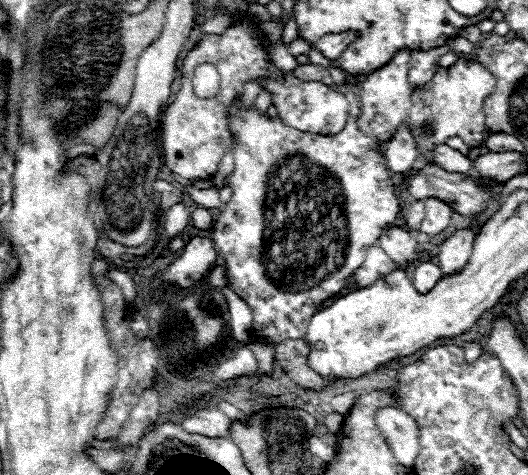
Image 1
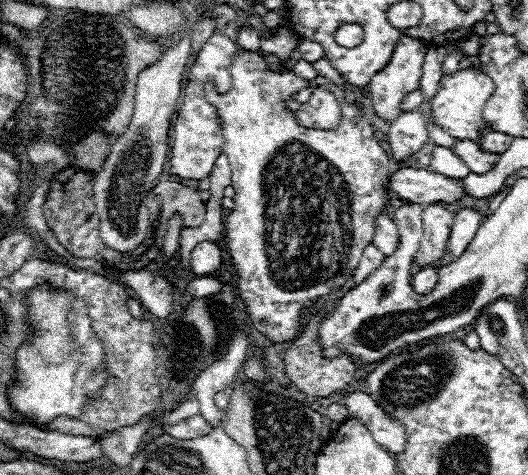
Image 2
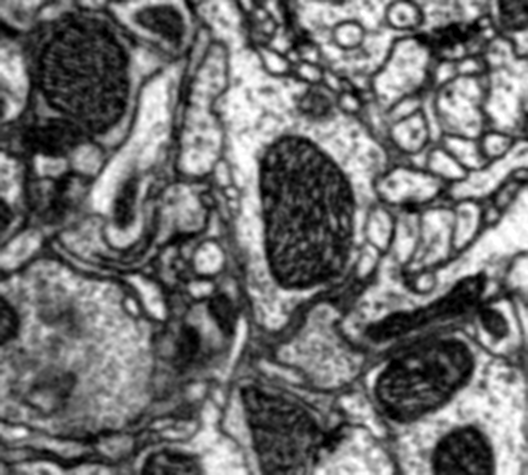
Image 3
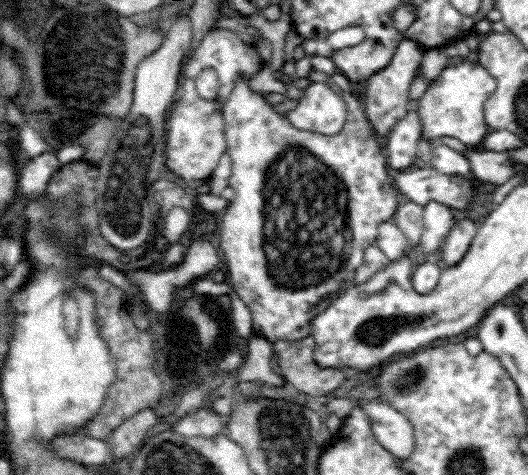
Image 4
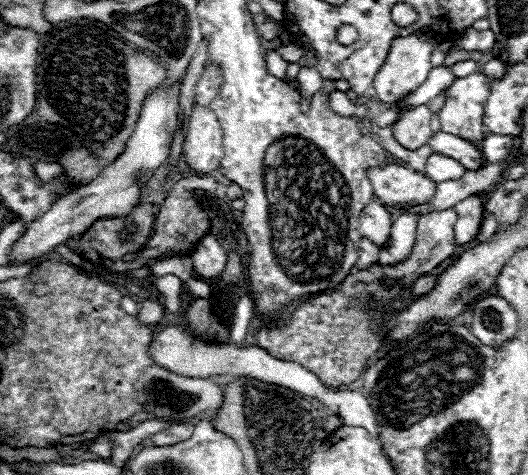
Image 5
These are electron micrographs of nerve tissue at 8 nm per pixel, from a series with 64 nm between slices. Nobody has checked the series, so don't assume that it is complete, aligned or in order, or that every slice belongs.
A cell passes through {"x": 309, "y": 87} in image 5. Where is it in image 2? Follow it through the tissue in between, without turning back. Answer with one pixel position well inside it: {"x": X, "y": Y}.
{"x": 304, "y": 69}

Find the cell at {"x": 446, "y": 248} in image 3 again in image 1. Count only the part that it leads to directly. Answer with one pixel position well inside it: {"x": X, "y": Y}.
{"x": 438, "y": 216}

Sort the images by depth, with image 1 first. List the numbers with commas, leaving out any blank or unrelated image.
1, 4, 2, 3, 5

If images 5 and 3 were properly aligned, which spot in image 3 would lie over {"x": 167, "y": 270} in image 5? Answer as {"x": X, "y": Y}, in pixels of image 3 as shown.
{"x": 167, "y": 270}

